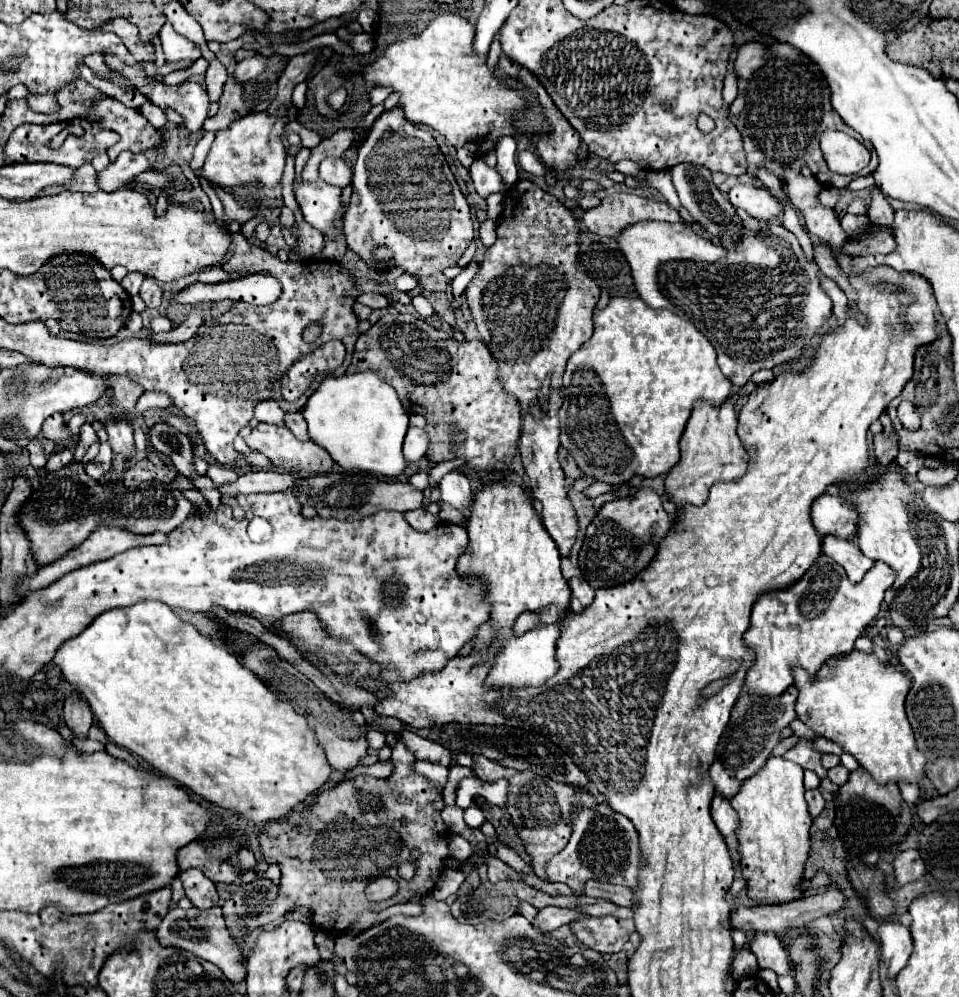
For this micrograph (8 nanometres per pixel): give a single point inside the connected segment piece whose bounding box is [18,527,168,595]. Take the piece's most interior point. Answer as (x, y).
(109, 541)

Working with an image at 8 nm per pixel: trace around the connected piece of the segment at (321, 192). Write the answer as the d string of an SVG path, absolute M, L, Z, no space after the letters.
M320 178L315 182L298 181L294 183L296 201L304 213L304 219L318 231L328 233L330 237L336 233L334 219L340 205L342 189L325 183Z

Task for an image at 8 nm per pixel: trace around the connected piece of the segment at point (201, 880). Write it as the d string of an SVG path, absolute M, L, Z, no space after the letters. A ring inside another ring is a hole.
M188 869L180 873L180 881L184 885L186 897L192 901L198 909L210 909L218 905L218 893L216 885L200 871L200 869Z

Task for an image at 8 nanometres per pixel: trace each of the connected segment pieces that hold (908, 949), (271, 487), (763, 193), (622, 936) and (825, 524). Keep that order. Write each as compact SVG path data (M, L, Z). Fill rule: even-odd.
M886 921L878 929L882 943L882 967L888 979L896 979L896 975L906 967L908 957L912 953L912 935L906 927L896 921Z
M250 471L240 475L234 483L218 485L218 489L226 495L238 493L274 493L274 491L288 491L294 489L300 475L294 473L274 473L274 471Z
M738 183L728 193L734 207L744 209L758 221L772 221L784 211L782 203L760 183Z
M586 917L570 925L574 935L598 953L618 953L636 931L632 923L620 923L616 917Z
M832 495L818 497L818 501L814 501L812 521L814 529L818 529L822 537L834 535L840 539L850 539L856 535L858 517L842 497Z

